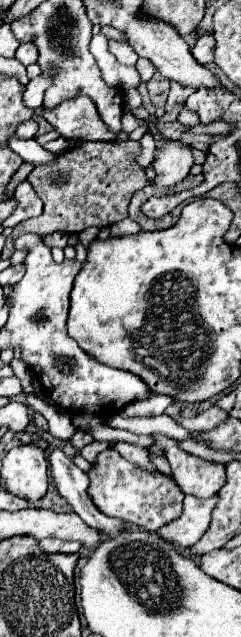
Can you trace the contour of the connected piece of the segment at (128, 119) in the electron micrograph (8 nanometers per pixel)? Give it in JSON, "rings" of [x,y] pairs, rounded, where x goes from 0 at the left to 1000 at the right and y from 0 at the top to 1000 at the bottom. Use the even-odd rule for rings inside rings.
{"rings":[[[519,176],[519,179],[510,179],[510,204],[527,204],[535,210],[544,210],[560,201],[593,198],[593,195],[618,201],[618,192],[602,192],[602,188],[568,185],[560,179],[544,179],[544,176]]]}

